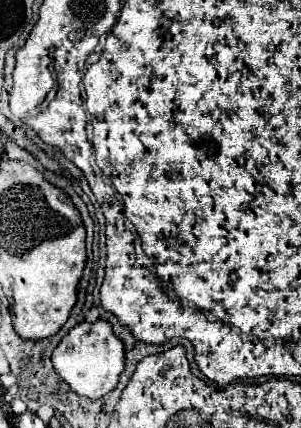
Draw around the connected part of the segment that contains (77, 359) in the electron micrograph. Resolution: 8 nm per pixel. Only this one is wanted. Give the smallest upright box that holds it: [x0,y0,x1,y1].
[51,319,125,399]

